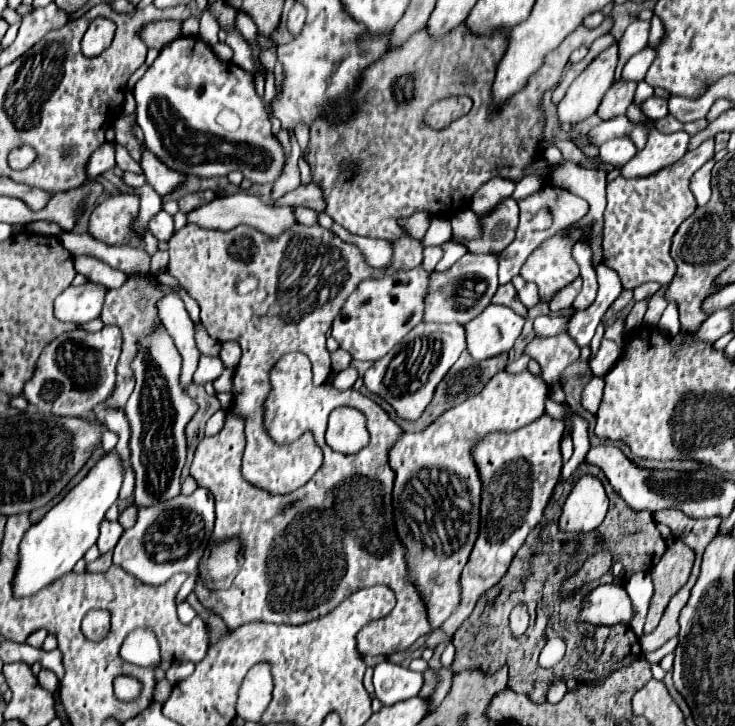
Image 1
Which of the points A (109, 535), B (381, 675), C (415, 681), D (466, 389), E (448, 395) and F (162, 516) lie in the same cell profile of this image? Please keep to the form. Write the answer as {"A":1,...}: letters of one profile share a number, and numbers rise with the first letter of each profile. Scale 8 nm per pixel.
{"A":1,"B":2,"C":2,"D":3,"E":3,"F":4}

